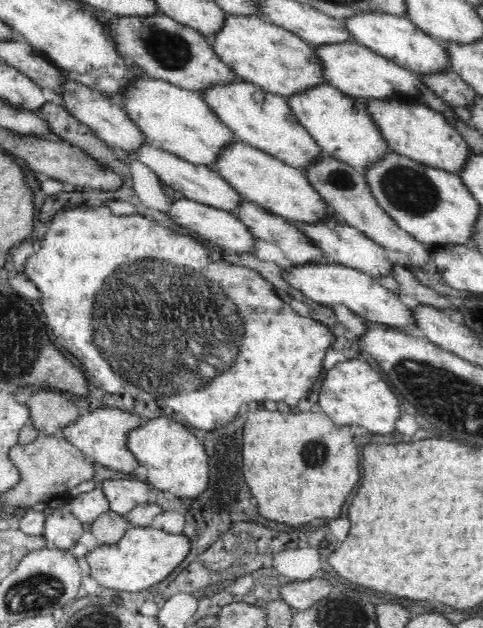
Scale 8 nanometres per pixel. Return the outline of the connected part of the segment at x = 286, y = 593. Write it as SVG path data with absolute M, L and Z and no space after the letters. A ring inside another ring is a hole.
M314 576L304 581L291 581L290 584L279 586L276 590L277 597L282 598L286 604L295 611L308 610L319 600L326 598L334 590L332 586L322 580L320 576Z

